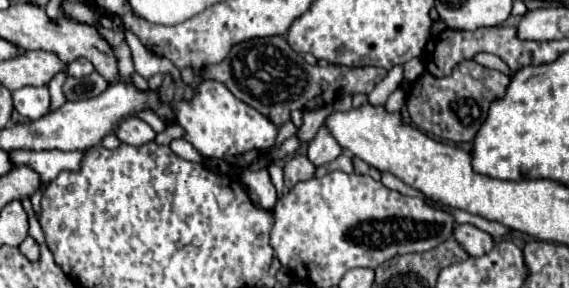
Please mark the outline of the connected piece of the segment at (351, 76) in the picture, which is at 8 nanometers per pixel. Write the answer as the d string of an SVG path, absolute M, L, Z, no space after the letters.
M282 36L254 38L236 44L220 64L200 70L206 80L220 80L238 100L270 116L276 126L282 126L292 110L312 110L316 106L332 104L340 88L350 94L370 94L374 86L386 76L384 68L346 68L346 66L310 66L302 54L294 52Z

